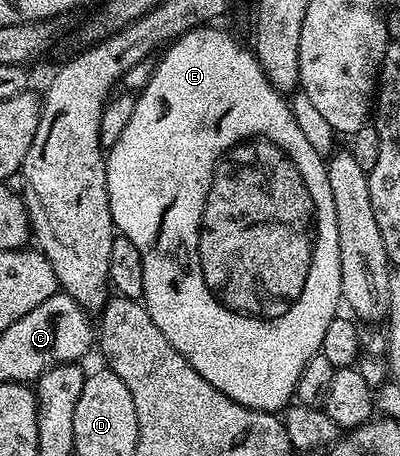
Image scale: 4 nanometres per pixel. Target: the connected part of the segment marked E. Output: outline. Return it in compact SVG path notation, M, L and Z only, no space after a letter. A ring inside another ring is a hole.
M221 27L190 29L160 54L161 62L158 60L154 64L150 81L136 94L135 111L131 111L131 120L127 127L123 127L123 135L119 135L115 144L108 146L105 158L107 195L114 230L120 236L129 237L131 243L139 247L143 263L143 304L151 319L155 319L155 327L167 335L167 343L171 343L171 347L175 347L175 351L179 351L179 355L183 355L183 359L187 359L187 363L191 363L191 367L195 367L211 387L223 391L223 395L235 399L235 403L280 414L294 400L299 375L303 375L307 359L321 352L323 335L331 319L338 316L337 304L340 306L343 301L335 204L326 162L322 154L307 143L303 131L299 131L299 123L295 123L293 106L286 94L270 83L260 59L246 42L244 45L227 30L217 28Z

